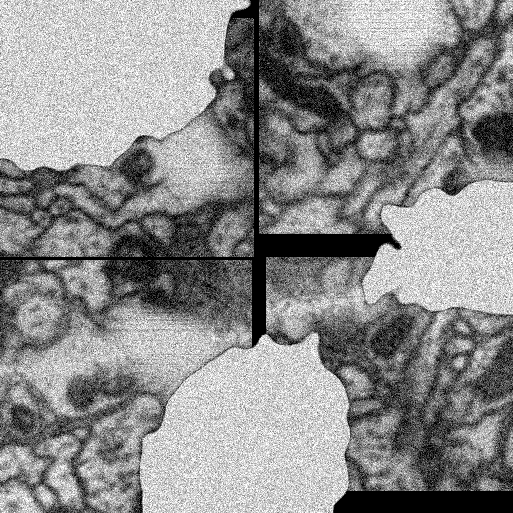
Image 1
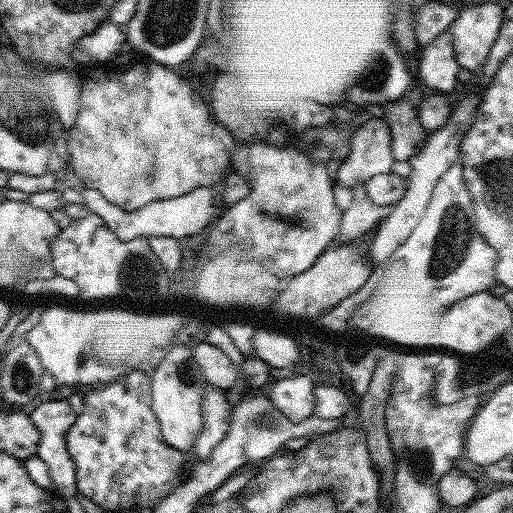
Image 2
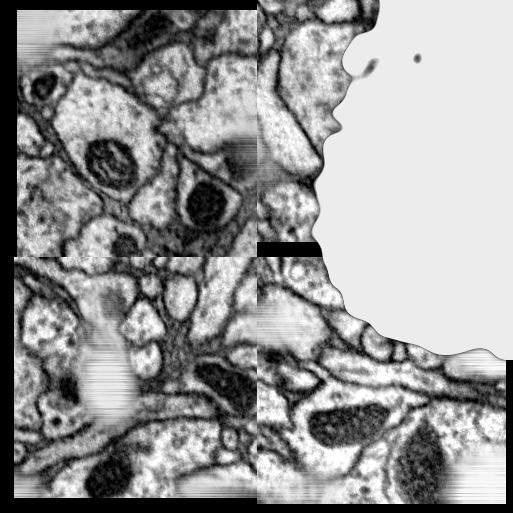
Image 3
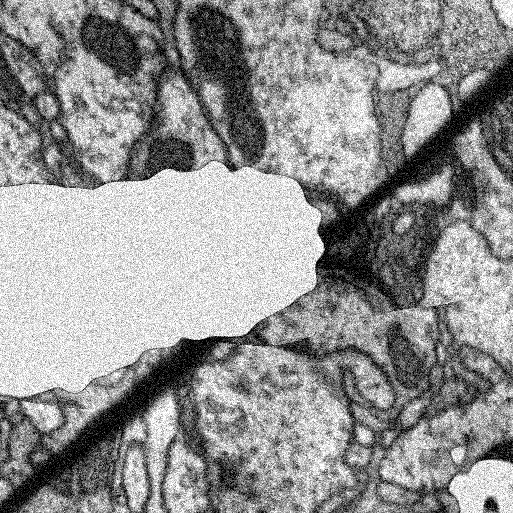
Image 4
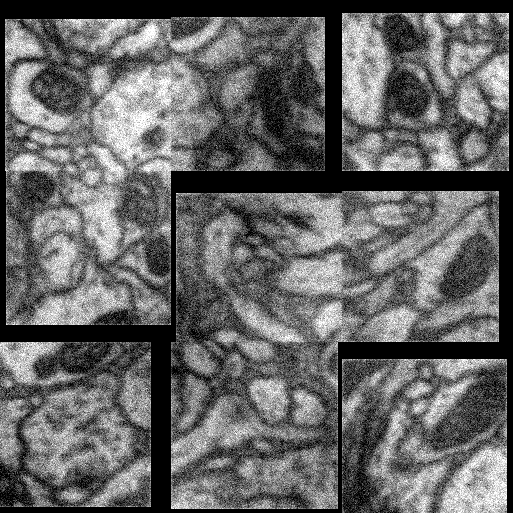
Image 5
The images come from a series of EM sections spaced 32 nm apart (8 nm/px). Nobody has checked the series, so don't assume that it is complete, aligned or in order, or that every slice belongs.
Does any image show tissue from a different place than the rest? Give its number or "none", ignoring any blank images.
4

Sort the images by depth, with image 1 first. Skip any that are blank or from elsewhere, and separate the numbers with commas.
1, 5, 2, 3

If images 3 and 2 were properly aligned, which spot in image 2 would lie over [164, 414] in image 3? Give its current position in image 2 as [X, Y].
[381, 399]

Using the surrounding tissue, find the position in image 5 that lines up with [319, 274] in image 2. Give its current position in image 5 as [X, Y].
[330, 264]

